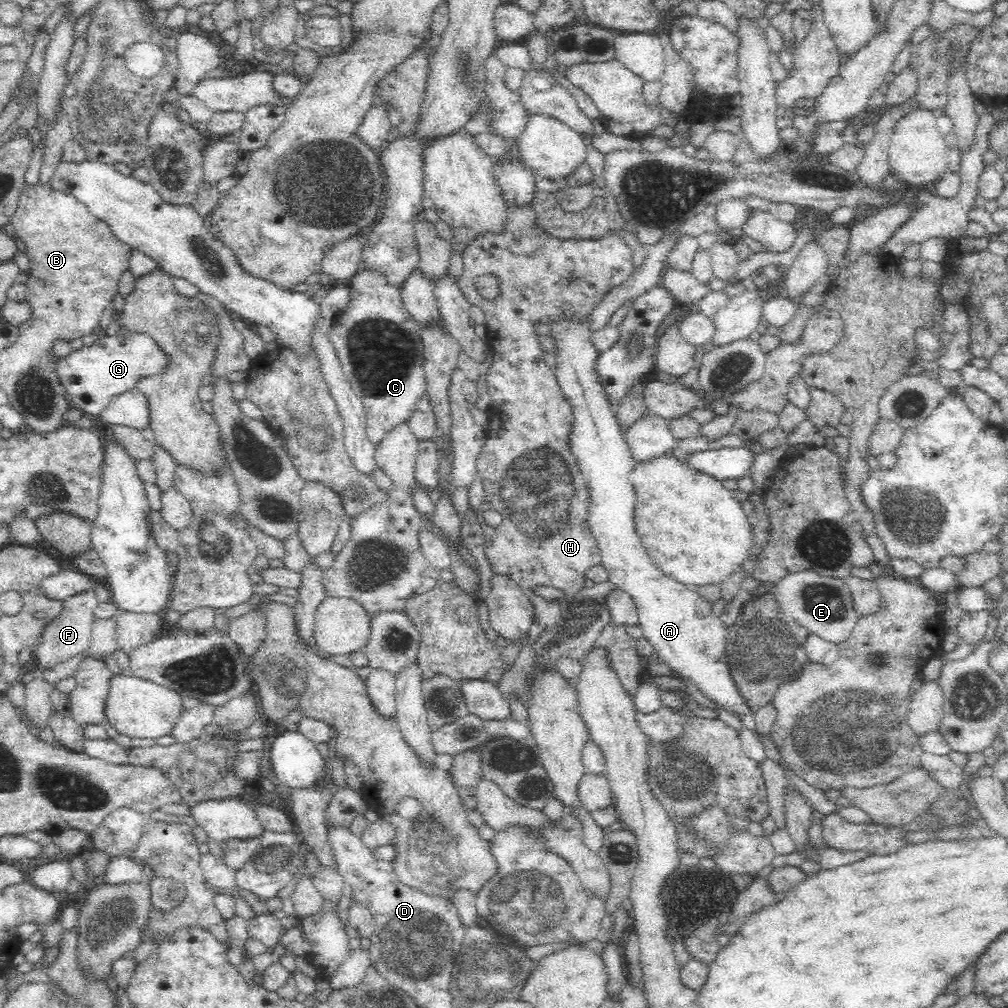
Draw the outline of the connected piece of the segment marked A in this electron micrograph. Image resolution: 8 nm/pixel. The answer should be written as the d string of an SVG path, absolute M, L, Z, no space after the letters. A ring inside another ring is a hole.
M556 315L548 322L548 336L552 338L556 352L554 352L554 376L557 380L557 387L573 412L571 429L569 430L569 447L572 454L577 459L577 465L581 470L583 479L589 488L589 529L597 547L601 553L601 565L606 570L609 582L612 582L619 590L626 592L636 604L639 615L639 625L642 627L643 638L649 643L648 649L653 649L656 658L660 662L668 665L670 670L678 672L678 676L683 679L692 680L696 684L700 693L710 702L714 702L719 710L724 710L728 714L736 716L750 716L754 714L749 706L747 698L741 694L732 678L731 668L728 667L726 643L727 629L720 618L712 615L712 604L702 599L695 591L694 587L689 587L683 583L678 583L666 577L652 562L648 552L643 547L640 537L635 532L634 507L636 502L635 492L632 484L629 483L628 473L636 464L631 450L625 441L624 430L616 417L615 404L610 403L604 383L597 368L601 352L592 343L592 317L590 315Z

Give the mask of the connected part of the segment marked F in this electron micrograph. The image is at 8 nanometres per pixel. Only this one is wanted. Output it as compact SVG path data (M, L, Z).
M95 588L82 590L74 596L68 596L62 601L62 612L42 628L40 632L40 640L33 654L34 663L42 666L42 668L54 668L62 662L74 656L80 656L84 650L88 649L90 644L90 636L92 626L94 625L94 612L98 606L98 598L96 598Z

